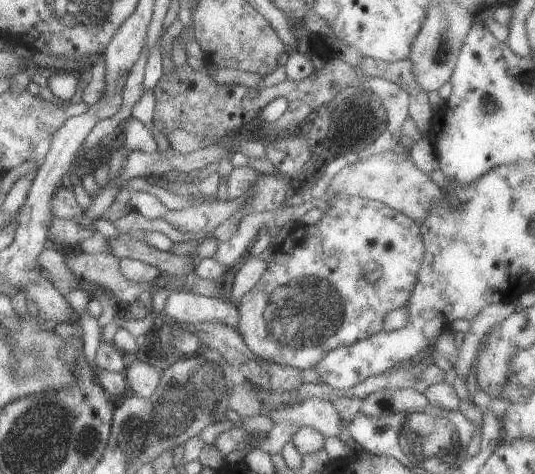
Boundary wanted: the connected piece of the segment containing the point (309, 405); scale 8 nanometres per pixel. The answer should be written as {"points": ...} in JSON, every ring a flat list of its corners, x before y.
{"points":[[309,398,293,406,277,408,265,416,273,424,259,449,271,456,279,453,281,447,291,440,292,434,302,426,317,430,324,438,337,436,341,426,339,414,331,406,331,401,319,400,319,398]]}

